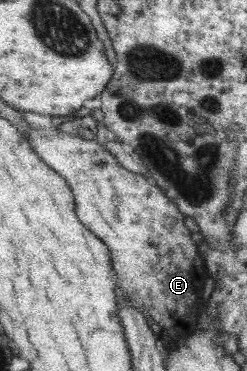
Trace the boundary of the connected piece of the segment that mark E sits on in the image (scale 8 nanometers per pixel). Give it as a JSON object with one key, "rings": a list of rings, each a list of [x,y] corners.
{"rings":[[[30,126],[27,142],[43,163],[67,183],[77,220],[109,249],[118,292],[129,305],[141,312],[149,330],[156,336],[162,355],[167,355],[174,340],[194,332],[200,315],[197,303],[208,278],[197,245],[191,241],[190,232],[183,224],[184,216],[152,181],[123,169],[115,157],[96,141],[69,136],[57,127],[44,130]]]}

